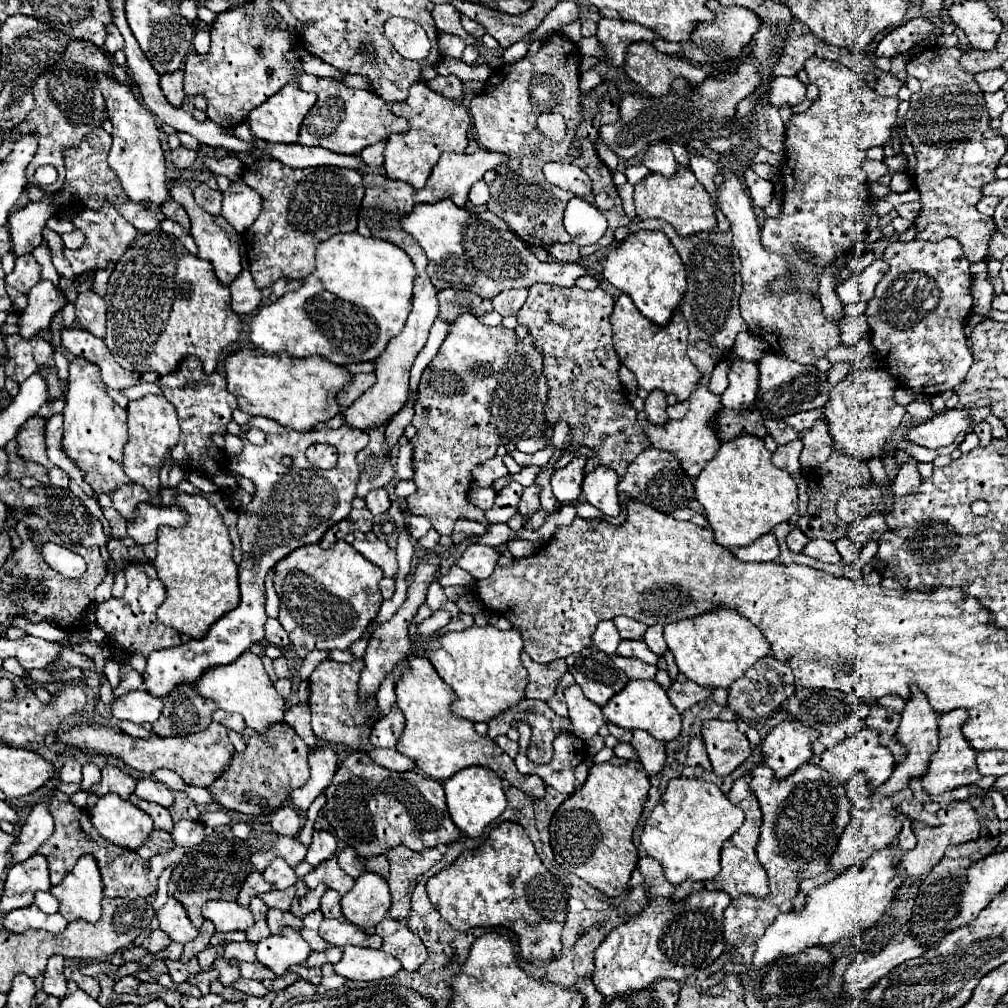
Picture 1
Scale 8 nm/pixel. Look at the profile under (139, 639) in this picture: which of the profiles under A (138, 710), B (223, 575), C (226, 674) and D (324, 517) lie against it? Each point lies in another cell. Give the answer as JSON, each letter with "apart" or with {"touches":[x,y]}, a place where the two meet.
{"A":"apart","B":{"touches":[163,601]},"C":"apart","D":{"touches":[163,648]}}

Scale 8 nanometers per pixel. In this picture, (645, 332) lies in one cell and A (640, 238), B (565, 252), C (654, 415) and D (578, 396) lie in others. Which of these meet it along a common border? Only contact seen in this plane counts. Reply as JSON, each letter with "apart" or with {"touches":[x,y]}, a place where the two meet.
{"A":{"touches":[645,315]},"B":"apart","C":{"touches":[659,389]},"D":{"touches":[611,335]}}

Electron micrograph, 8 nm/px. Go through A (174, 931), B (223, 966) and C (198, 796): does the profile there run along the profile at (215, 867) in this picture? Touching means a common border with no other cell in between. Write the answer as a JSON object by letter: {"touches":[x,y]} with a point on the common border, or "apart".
{"A":{"touches":[184,912]},"B":"apart","C":"apart"}

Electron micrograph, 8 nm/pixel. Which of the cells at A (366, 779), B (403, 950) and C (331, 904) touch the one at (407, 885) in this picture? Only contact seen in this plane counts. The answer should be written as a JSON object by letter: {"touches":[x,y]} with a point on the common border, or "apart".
{"A":{"touches":[409,849]},"B":{"touches":[395,919]},"C":"apart"}

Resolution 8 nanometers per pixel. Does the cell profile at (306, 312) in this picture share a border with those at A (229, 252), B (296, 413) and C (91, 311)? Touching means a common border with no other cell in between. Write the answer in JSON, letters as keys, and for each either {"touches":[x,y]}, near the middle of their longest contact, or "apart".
{"A":"apart","B":{"touches":[299,357]},"C":"apart"}

